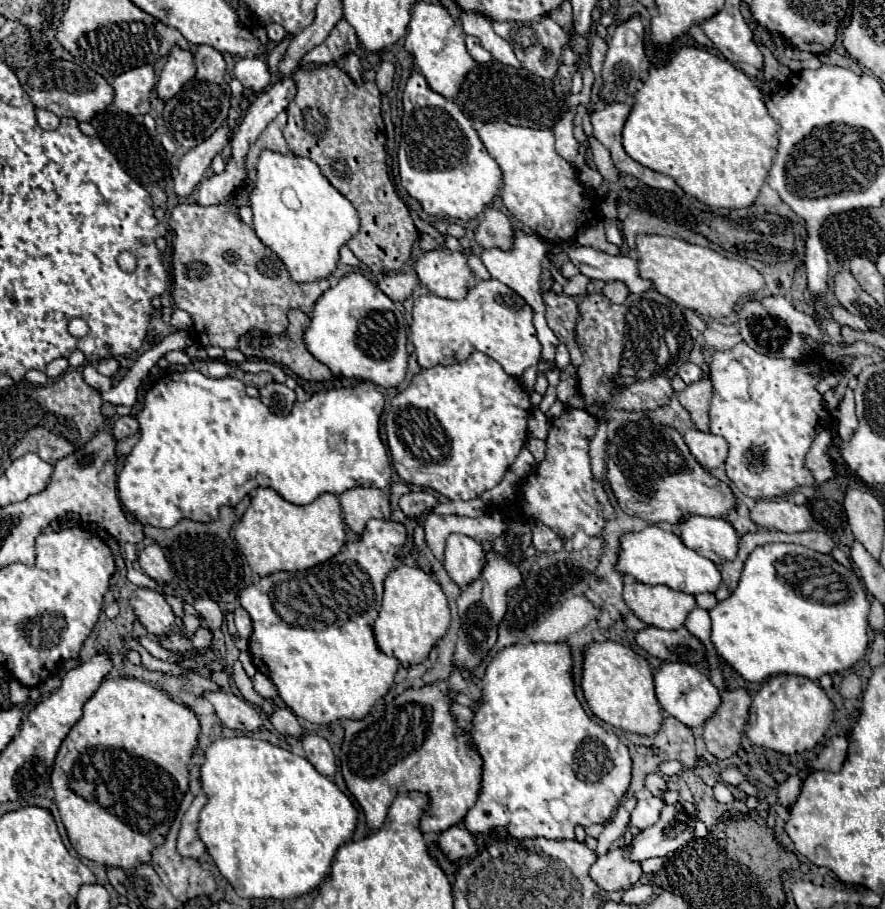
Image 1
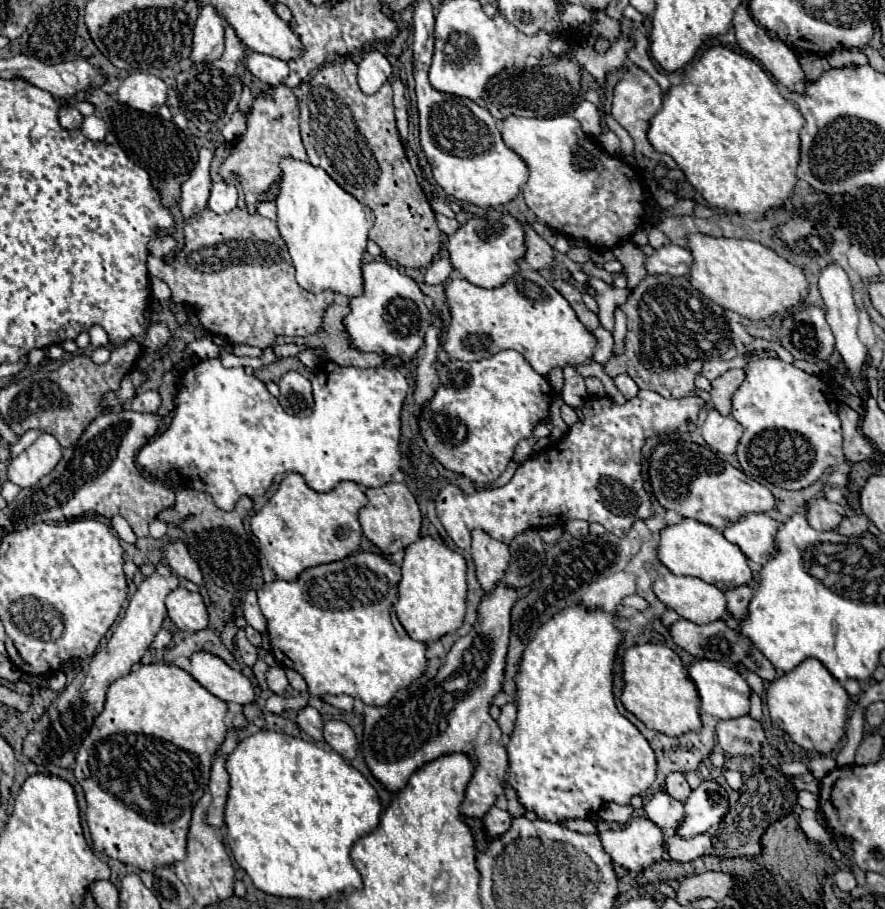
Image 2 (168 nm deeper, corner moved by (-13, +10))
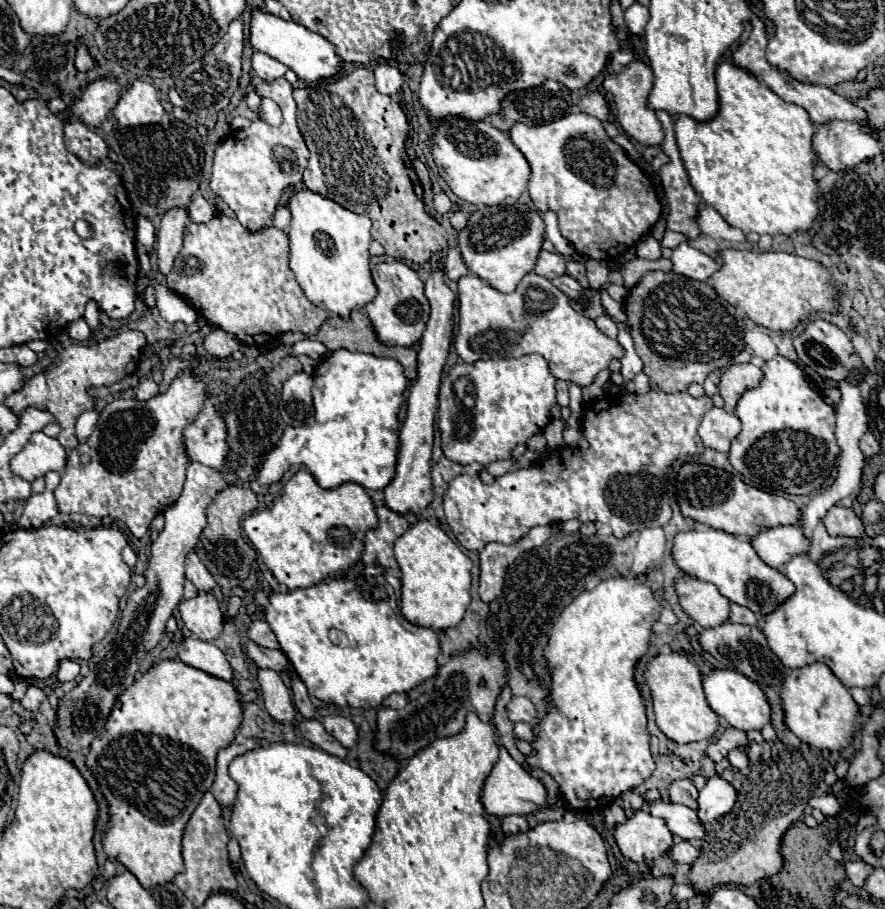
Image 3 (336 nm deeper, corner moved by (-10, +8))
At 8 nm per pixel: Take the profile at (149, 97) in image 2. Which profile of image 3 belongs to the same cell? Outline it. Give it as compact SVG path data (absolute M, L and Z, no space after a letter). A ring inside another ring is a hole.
M135 80L127 90L123 90L113 108L113 116L121 126L155 124L163 114L165 110L157 98L155 86L143 80Z

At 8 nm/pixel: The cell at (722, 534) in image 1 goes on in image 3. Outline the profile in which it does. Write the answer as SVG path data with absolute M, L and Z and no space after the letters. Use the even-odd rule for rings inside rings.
M779 526L753 536L751 546L765 564L781 570L795 554L809 550L809 540L803 536L799 526Z

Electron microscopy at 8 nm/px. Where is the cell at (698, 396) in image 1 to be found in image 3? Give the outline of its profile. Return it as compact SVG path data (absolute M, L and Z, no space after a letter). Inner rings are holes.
M733 364L729 366L725 372L721 372L721 382L719 382L719 396L725 402L725 412L735 410L737 400L741 398L741 394L753 386L759 384L763 372L761 368L753 366L753 364Z

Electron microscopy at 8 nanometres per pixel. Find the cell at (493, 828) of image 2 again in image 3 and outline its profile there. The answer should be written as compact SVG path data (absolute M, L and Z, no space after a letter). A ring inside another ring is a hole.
M505 816L501 818L501 828L505 834L517 834L517 832L527 832L529 824L523 816Z

